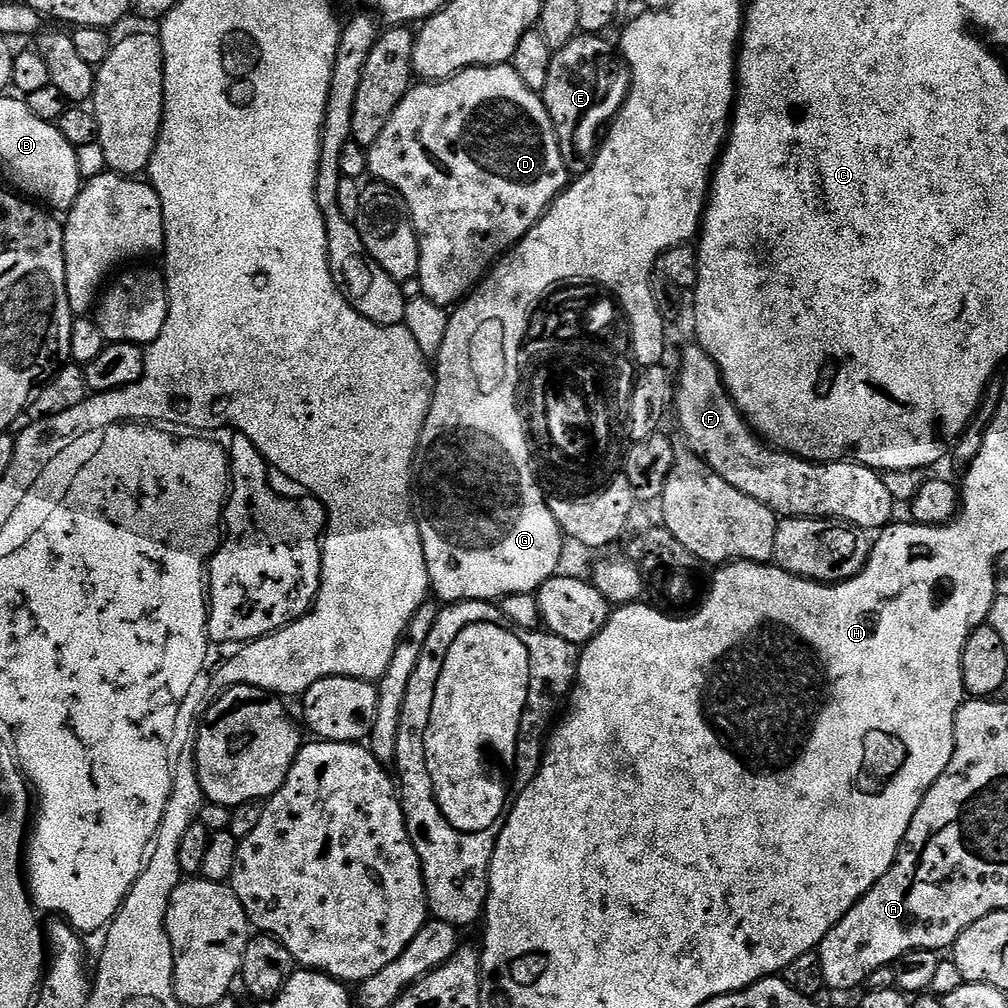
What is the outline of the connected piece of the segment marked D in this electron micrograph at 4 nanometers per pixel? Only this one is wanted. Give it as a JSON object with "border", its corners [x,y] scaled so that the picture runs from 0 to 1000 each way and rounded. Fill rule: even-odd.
{"border":[[[507,63],[503,63],[487,63],[485,67],[464,67],[460,71],[450,73],[445,79],[430,79],[428,81],[413,81],[406,87],[405,92],[399,97],[399,101],[395,101],[395,105],[391,109],[391,113],[387,113],[387,121],[383,121],[383,129],[379,129],[379,133],[375,133],[375,141],[371,141],[365,148],[365,169],[370,180],[385,183],[389,186],[389,189],[396,190],[397,195],[403,200],[405,210],[409,213],[409,223],[413,229],[413,235],[415,236],[415,244],[417,245],[417,273],[416,276],[419,280],[419,288],[421,289],[420,295],[427,300],[434,302],[437,306],[441,308],[447,307],[449,304],[456,301],[461,294],[467,291],[468,287],[484,273],[486,267],[491,263],[492,259],[497,254],[503,252],[503,250],[510,245],[513,238],[517,238],[531,222],[540,215],[540,210],[544,205],[550,201],[556,194],[556,191],[563,186],[565,182],[565,173],[562,169],[562,165],[558,161],[558,149],[556,148],[556,142],[552,136],[552,130],[550,129],[550,121],[546,117],[546,113],[542,109],[540,104],[539,94],[530,89],[526,89],[526,85],[522,85],[522,81],[518,81],[518,77],[514,77],[512,70],[508,68]]]}

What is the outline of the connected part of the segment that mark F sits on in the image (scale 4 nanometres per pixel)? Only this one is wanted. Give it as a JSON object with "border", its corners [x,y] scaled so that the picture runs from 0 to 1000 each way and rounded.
{"border":[[[693,340],[687,342],[675,353],[675,370],[669,373],[669,406],[671,417],[675,420],[675,429],[679,432],[682,443],[702,459],[705,464],[728,486],[736,486],[736,490],[744,490],[744,494],[752,494],[752,498],[760,501],[771,513],[791,516],[828,516],[846,525],[869,524],[876,526],[886,519],[885,512],[891,504],[890,497],[885,495],[883,486],[879,486],[876,471],[868,464],[860,464],[858,460],[848,458],[811,458],[797,456],[795,452],[787,452],[769,442],[763,442],[755,434],[746,428],[745,421],[730,405],[730,400],[722,391],[716,371],[712,363],[695,345]]]}

